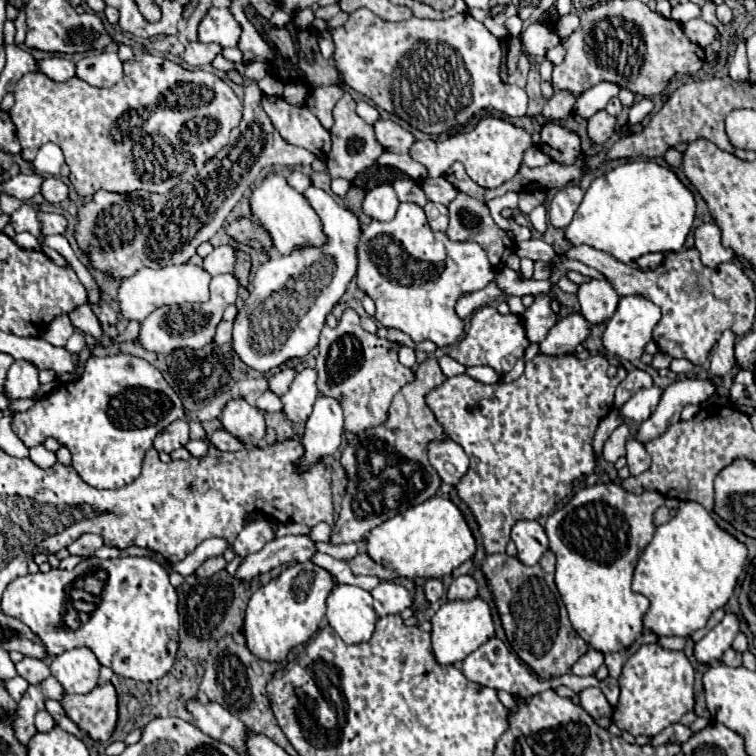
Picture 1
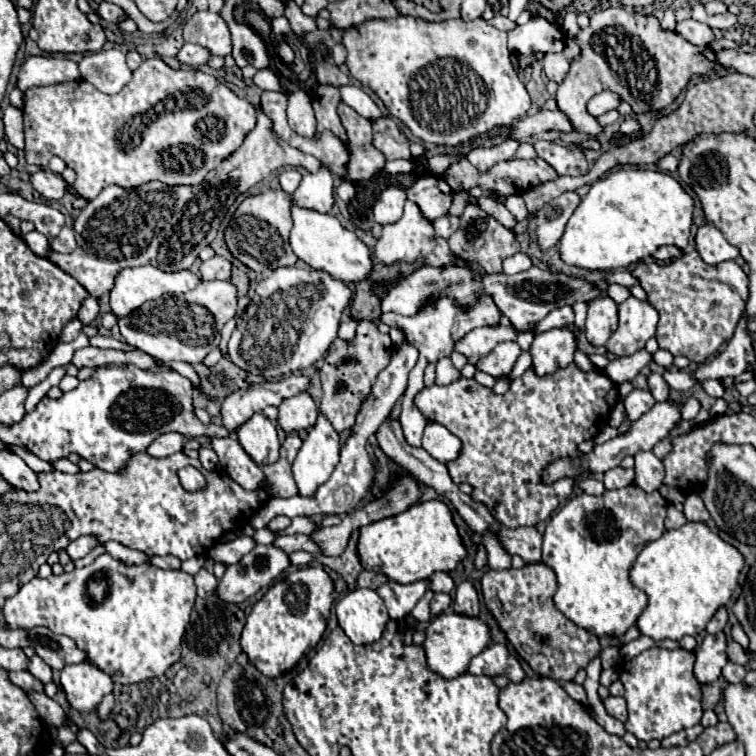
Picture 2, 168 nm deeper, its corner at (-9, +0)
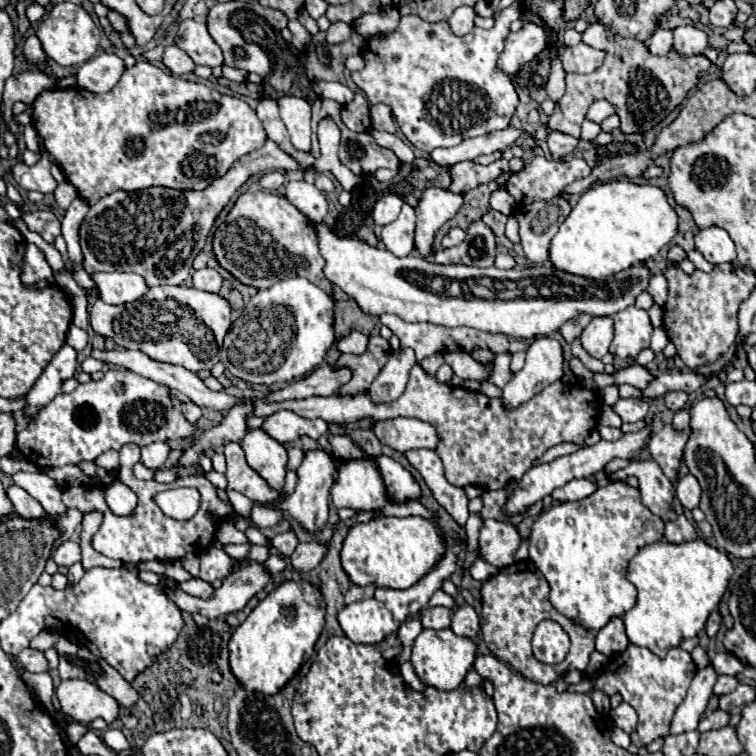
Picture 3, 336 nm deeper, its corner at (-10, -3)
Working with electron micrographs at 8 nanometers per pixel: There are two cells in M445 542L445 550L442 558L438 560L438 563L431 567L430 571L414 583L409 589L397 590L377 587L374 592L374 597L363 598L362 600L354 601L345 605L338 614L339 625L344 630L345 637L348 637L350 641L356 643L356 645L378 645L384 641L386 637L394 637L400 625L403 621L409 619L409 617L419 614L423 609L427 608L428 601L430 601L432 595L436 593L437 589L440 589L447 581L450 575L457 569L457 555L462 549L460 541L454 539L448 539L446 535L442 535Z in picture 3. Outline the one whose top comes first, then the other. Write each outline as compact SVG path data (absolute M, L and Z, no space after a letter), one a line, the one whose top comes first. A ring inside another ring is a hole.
M446 535L442 536L445 542L444 555L412 587L403 590L382 587L375 589L373 599L377 599L385 605L386 609L392 612L394 619L400 624L427 608L432 595L457 569L456 557L460 553L462 545L460 545L460 541L448 539Z
M373 598L345 605L337 619L345 637L356 645L378 645L386 637L394 637L401 625L385 605Z

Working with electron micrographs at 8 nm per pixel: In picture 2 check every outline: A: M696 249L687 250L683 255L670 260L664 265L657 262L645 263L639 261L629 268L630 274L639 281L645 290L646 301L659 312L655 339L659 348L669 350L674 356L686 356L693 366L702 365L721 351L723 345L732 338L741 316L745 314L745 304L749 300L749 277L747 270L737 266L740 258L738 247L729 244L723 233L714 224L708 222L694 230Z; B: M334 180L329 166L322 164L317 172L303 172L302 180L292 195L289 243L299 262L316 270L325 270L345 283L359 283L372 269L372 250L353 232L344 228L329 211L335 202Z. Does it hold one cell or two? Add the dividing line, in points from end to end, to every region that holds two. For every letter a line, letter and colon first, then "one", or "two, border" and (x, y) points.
A: two, border (696, 248), (700, 257), (711, 265), (727, 259), (738, 260)
B: two, border (291, 201), (295, 200), (302, 206), (328, 213)

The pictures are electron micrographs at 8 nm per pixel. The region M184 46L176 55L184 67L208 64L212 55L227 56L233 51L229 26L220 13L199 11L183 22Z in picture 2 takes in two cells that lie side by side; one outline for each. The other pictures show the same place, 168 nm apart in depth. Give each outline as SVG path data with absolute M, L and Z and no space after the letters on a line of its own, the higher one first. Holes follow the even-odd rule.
M199 11L183 22L182 37L185 43L199 44L208 48L211 55L227 56L233 51L229 26L220 13Z
M185 43L176 56L184 67L194 68L208 64L210 58L212 58L208 48L192 43Z

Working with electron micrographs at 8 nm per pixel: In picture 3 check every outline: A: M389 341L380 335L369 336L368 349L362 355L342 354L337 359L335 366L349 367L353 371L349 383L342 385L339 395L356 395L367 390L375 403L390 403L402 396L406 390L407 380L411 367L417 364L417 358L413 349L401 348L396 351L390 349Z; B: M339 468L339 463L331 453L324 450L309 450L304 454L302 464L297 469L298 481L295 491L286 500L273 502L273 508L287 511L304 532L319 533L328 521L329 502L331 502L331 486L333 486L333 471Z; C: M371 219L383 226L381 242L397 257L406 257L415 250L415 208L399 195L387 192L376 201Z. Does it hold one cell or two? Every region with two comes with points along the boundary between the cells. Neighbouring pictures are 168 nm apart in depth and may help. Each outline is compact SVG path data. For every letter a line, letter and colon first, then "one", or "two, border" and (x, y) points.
A: two, border (392, 351), (385, 365), (365, 389)
B: one
C: two, border (405, 202), (400, 207), (397, 216), (383, 226)

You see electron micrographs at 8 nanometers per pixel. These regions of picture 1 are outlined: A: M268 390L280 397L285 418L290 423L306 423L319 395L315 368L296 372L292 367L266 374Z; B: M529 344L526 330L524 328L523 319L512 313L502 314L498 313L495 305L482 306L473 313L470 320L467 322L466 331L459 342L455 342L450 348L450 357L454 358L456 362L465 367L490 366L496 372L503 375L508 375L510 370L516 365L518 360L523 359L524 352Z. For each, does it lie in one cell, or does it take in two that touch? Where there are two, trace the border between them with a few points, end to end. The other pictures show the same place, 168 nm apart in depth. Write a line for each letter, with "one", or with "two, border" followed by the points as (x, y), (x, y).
A: two, border (297, 372), (289, 385), (281, 397)
B: one

